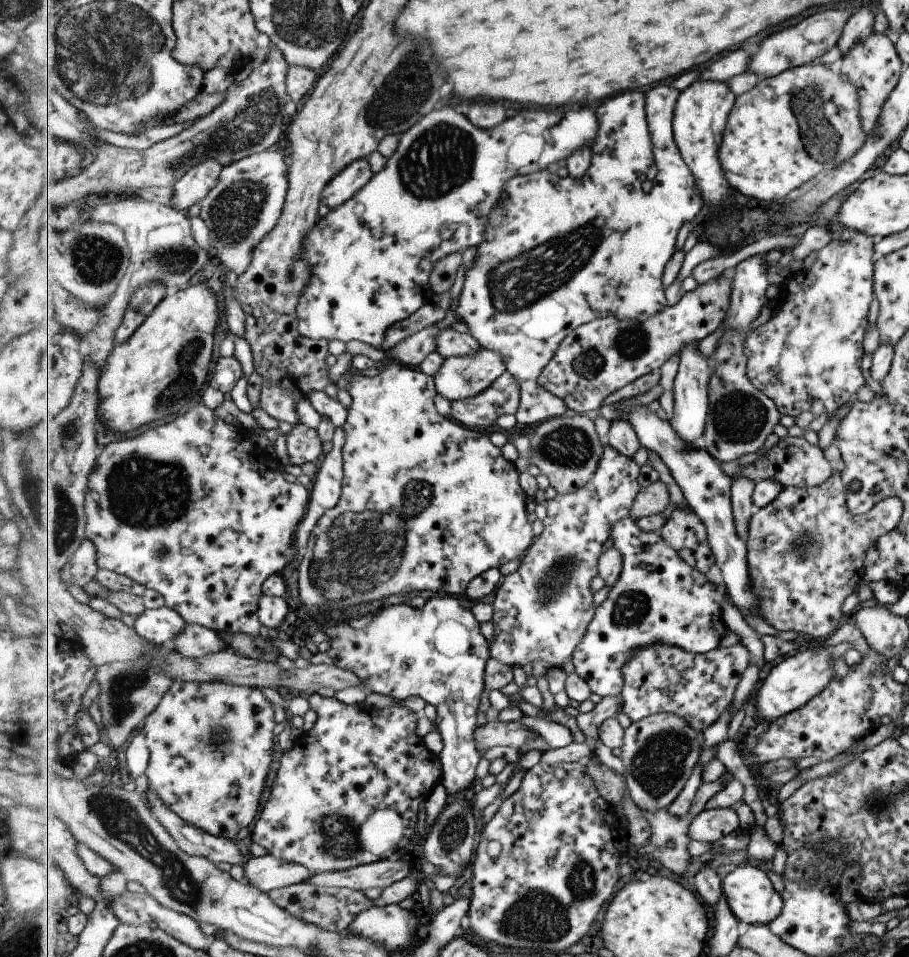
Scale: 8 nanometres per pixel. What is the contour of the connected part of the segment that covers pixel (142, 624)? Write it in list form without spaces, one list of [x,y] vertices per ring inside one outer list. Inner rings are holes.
[[[166,604],[158,609],[147,609],[135,620],[137,632],[156,645],[172,645],[188,622]]]

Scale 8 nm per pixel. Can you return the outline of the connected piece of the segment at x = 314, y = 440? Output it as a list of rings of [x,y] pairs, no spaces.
[[[308,424],[295,425],[286,435],[289,462],[299,467],[306,462],[315,462],[323,452],[323,440],[319,432]]]

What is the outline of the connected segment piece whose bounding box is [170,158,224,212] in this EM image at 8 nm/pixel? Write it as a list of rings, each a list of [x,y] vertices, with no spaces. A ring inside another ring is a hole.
[[[207,158],[205,162],[197,164],[185,178],[175,184],[170,206],[185,212],[194,204],[199,204],[219,182],[223,167],[217,158]]]

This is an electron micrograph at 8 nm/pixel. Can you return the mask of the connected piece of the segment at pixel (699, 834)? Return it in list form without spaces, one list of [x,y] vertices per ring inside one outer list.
[[[732,807],[710,809],[693,818],[689,826],[689,836],[693,840],[701,840],[713,845],[713,842],[725,838],[739,828],[741,828],[739,816]]]

